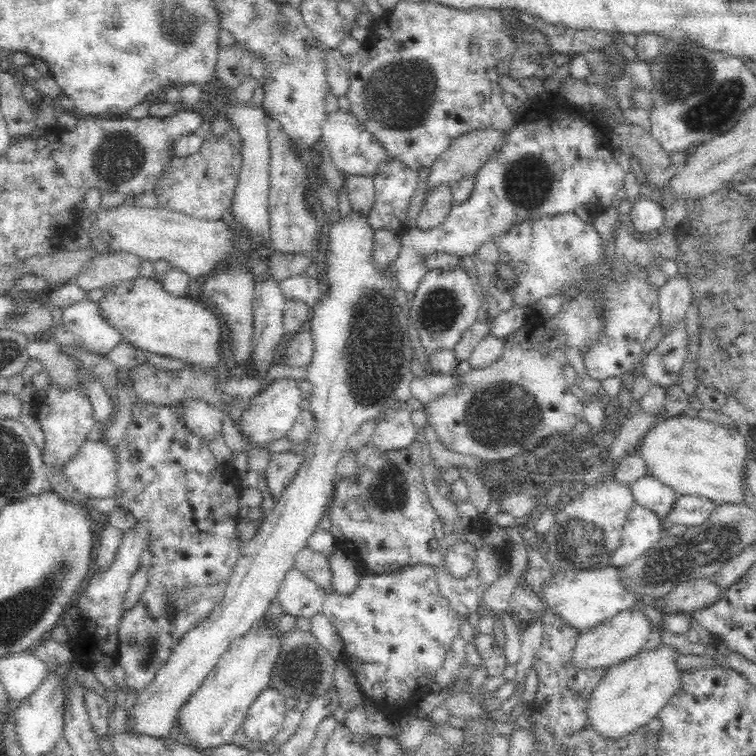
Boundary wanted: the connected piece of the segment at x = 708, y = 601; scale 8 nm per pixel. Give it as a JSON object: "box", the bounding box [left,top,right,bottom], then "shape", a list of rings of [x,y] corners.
{"box":[652,579,719,618],"shape":[[[711,579],[684,580],[676,584],[670,592],[664,596],[652,600],[652,607],[668,618],[668,615],[676,613],[696,612],[710,606],[719,597],[718,587]]]}

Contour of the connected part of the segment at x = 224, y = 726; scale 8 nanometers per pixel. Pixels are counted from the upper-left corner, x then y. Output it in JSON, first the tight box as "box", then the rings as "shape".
{"box":[173,627,280,753],"shape":[[[254,627],[245,637],[234,641],[210,670],[202,684],[182,705],[173,725],[178,741],[190,748],[207,753],[225,746],[234,729],[243,724],[247,708],[254,698],[268,687],[268,676],[278,656],[280,634],[266,627]]]}

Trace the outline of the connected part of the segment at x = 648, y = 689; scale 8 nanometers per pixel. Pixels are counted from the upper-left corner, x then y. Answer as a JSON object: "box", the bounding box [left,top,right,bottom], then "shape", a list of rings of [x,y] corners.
{"box":[582,645,678,741],"shape":[[[660,645],[655,650],[644,651],[635,654],[626,662],[617,664],[602,672],[602,680],[592,690],[590,698],[586,698],[586,704],[582,708],[582,716],[586,717],[587,728],[607,741],[618,741],[626,738],[635,730],[645,728],[648,721],[657,716],[659,710],[669,701],[670,695],[678,688],[678,674],[672,661],[672,647]]]}

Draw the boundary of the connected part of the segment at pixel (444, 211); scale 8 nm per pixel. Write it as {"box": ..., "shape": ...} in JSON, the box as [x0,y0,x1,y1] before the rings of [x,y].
{"box":[417,182,454,230],"shape":[[[440,182],[427,191],[425,201],[417,217],[417,227],[422,230],[435,227],[450,214],[454,206],[454,182]]]}

